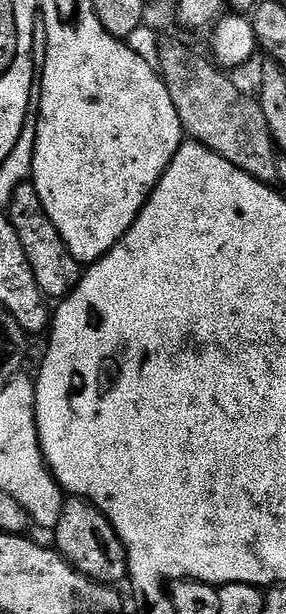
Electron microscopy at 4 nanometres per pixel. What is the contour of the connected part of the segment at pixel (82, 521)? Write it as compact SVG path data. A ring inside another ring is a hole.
M70 497L63 502L60 521L52 529L53 546L84 577L97 583L118 585L128 575L128 557L116 529L104 517L104 513L96 504L86 499Z

